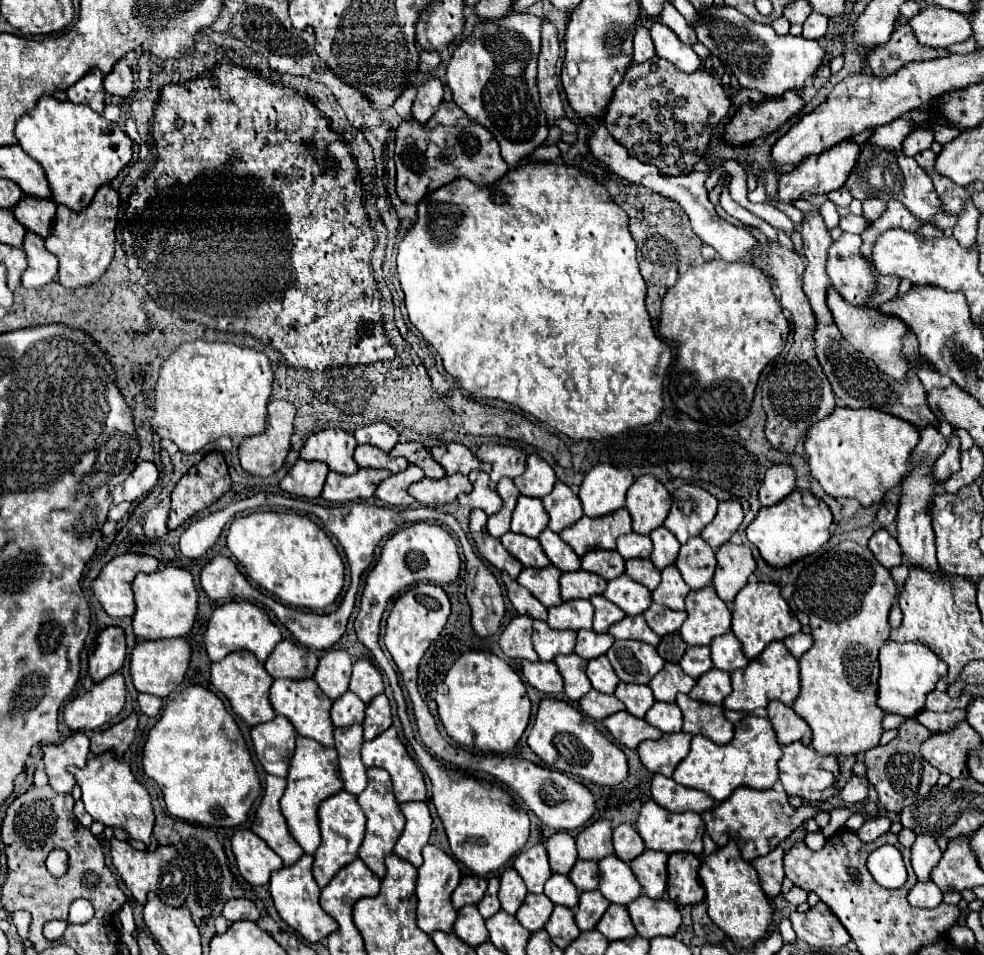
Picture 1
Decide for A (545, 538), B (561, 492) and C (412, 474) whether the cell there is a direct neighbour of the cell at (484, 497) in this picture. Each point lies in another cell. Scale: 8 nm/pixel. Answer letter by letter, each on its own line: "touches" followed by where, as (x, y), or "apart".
A: apart
B: apart
C: apart

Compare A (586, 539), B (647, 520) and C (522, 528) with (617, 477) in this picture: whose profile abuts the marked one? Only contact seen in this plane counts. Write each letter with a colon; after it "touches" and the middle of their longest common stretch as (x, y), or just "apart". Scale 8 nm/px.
A: touches (603, 514)
B: touches (626, 492)
C: apart

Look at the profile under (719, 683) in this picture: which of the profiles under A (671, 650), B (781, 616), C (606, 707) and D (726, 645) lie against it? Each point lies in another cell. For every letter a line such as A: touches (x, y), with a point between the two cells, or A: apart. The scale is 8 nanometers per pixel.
A: apart
B: apart
C: apart
D: touches (722, 669)

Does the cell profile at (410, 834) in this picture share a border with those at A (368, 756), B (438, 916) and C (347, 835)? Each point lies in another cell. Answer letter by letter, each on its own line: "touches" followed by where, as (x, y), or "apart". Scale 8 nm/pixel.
A: touches (413, 801)
B: touches (422, 855)
C: apart

